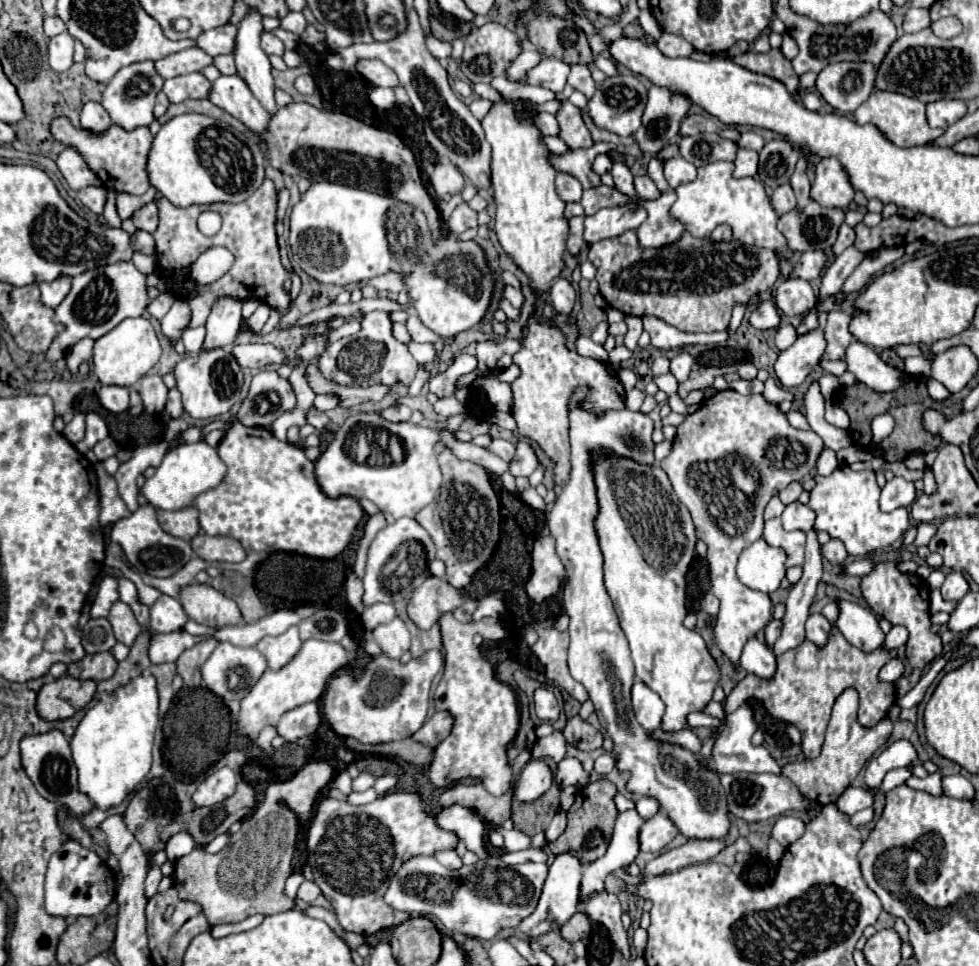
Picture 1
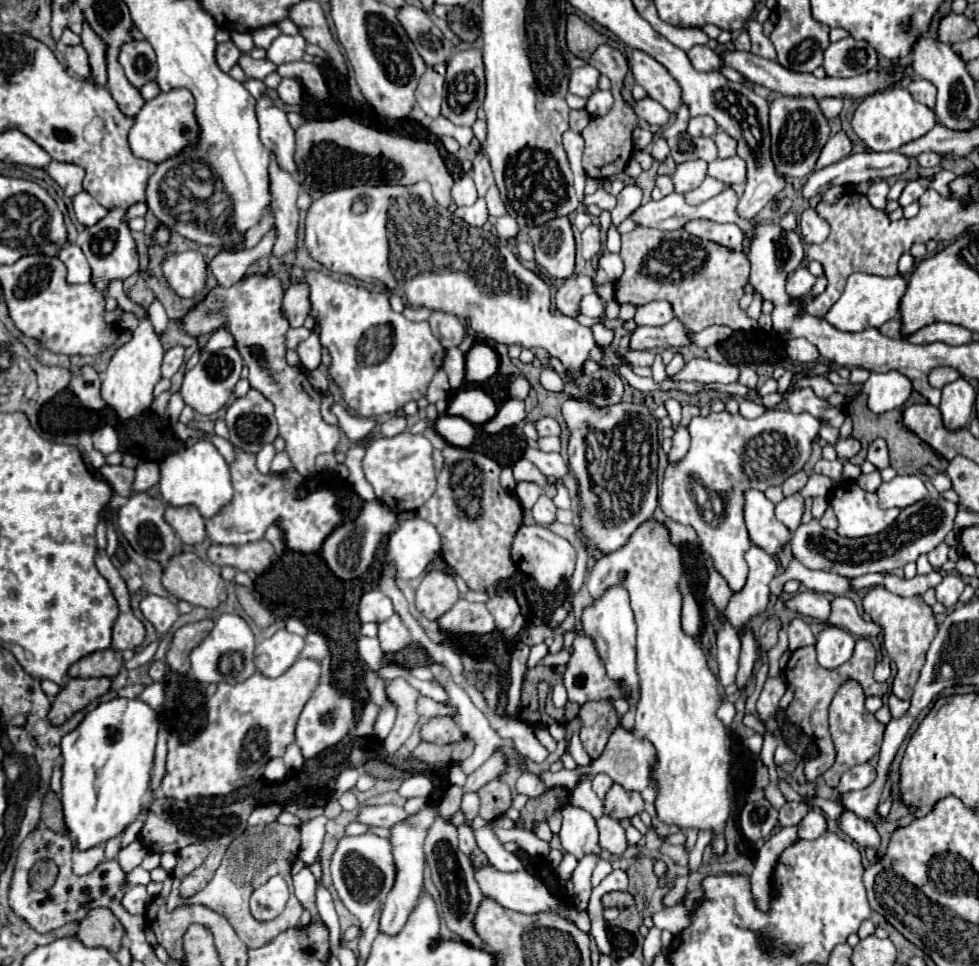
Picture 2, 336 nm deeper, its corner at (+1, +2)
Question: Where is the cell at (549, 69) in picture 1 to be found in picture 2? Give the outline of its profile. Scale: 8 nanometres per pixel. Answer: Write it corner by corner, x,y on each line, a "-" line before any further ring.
581,66
575,68
571,72
571,80
569,80
569,92
577,94
581,98
589,98
595,90
597,90
597,82
599,82
599,70
595,70
593,66

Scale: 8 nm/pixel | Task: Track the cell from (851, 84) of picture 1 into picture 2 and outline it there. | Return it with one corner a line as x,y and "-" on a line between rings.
843,38
823,52
823,68
833,78
853,78
877,68
877,52
867,42

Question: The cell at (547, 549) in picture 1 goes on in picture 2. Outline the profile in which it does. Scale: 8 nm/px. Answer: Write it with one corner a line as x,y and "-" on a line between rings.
521,526
511,546
511,558
519,570
533,576
543,590
555,590
561,580
569,580
575,570
575,548
545,526

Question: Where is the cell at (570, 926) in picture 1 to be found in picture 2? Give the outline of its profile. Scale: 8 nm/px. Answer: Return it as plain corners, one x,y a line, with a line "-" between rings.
617,890
617,892
609,892
609,894
603,896
605,908
627,908
627,906
633,906
633,904
635,904
635,900
629,892

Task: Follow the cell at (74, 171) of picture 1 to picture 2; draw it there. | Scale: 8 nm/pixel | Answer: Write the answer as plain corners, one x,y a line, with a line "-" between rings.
53,160
53,162
47,166
47,174
61,186
61,190
63,190
65,196
69,196
69,198
73,198
75,194
79,194
79,192
83,190
83,188
81,188
81,182
83,182
85,170
83,170
81,166

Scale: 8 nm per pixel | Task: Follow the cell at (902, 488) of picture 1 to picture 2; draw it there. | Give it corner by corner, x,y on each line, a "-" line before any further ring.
915,474
895,476
891,482
883,482
877,490
879,508
907,508
927,496
923,480

